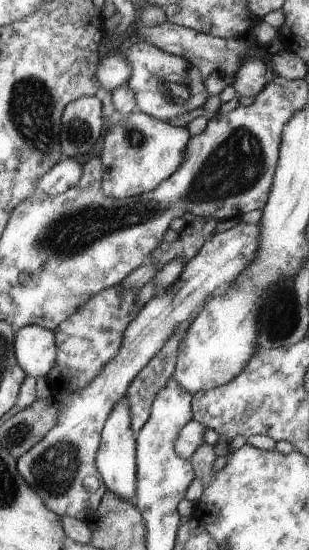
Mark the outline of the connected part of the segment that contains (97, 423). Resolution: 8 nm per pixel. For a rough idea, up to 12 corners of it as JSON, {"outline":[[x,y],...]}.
{"outline":[[260,225],[214,233],[154,295],[60,421],[17,459],[49,511],[87,521],[108,487],[101,432],[178,325],[258,255]]}

